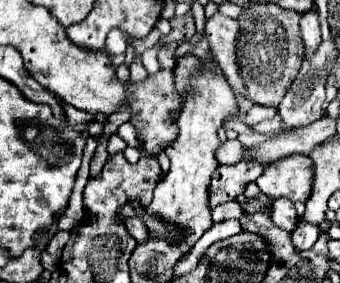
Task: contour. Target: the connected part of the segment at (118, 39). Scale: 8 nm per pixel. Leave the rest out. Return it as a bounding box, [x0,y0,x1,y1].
[106,28,128,66]

